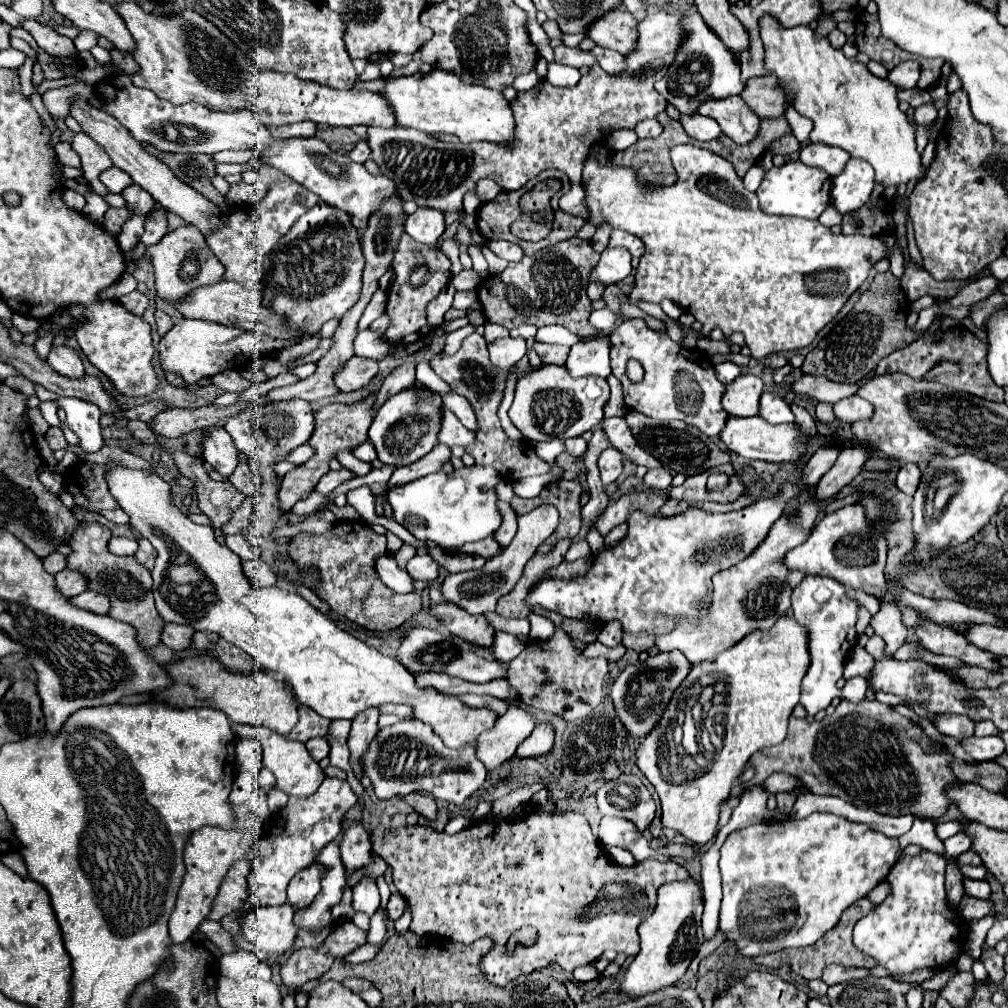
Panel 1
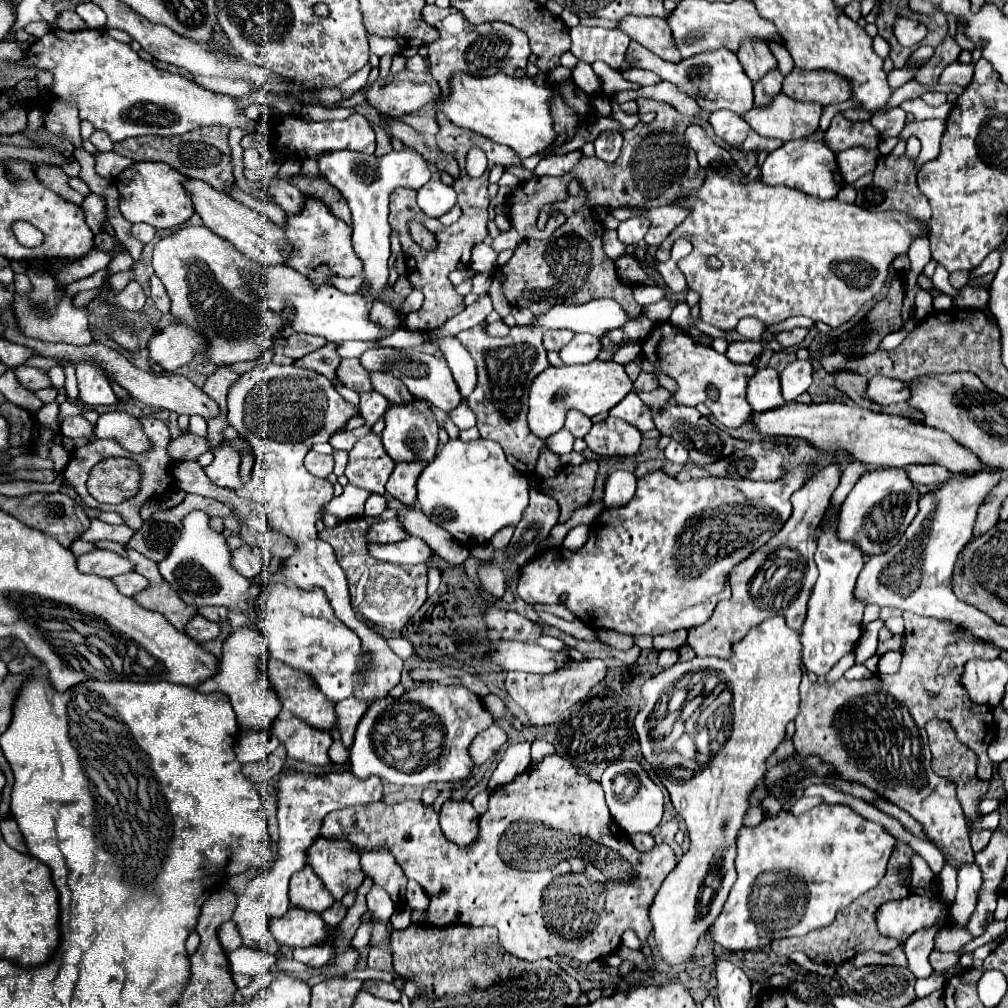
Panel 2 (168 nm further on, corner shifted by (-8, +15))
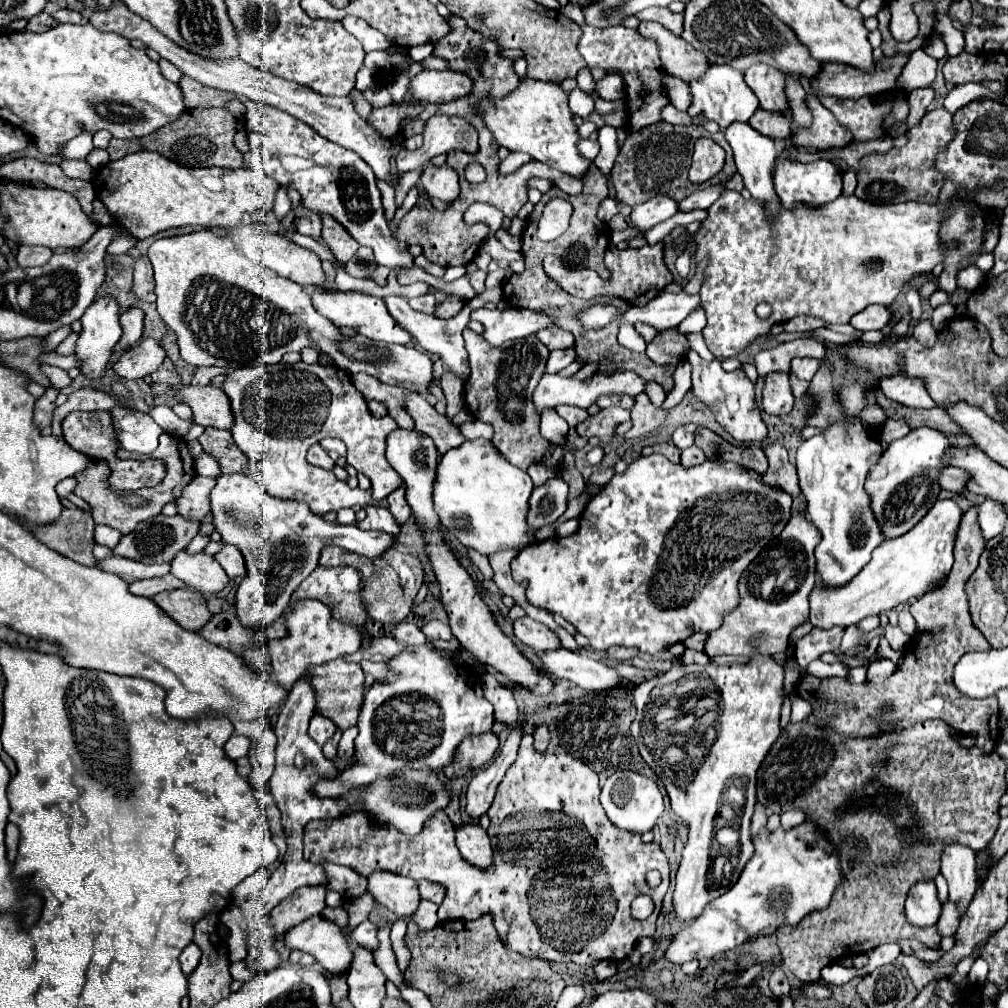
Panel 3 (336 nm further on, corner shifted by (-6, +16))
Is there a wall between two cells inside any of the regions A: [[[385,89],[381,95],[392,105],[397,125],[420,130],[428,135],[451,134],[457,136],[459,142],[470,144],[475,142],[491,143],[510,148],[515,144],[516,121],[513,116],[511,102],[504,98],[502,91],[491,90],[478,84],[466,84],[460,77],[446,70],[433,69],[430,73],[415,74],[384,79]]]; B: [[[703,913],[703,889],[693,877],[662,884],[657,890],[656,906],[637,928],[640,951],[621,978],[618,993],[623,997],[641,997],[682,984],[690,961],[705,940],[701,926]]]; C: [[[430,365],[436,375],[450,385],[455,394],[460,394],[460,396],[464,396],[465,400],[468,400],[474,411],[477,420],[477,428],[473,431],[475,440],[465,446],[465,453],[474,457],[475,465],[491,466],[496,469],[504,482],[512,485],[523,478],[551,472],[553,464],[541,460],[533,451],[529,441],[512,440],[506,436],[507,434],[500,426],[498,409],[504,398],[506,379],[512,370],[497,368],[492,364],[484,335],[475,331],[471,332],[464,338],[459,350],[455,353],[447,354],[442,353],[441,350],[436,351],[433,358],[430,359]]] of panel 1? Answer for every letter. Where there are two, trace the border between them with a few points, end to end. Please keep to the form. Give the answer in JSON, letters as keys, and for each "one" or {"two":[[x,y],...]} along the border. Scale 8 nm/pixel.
{"A":"one","B":"one","C":"one"}

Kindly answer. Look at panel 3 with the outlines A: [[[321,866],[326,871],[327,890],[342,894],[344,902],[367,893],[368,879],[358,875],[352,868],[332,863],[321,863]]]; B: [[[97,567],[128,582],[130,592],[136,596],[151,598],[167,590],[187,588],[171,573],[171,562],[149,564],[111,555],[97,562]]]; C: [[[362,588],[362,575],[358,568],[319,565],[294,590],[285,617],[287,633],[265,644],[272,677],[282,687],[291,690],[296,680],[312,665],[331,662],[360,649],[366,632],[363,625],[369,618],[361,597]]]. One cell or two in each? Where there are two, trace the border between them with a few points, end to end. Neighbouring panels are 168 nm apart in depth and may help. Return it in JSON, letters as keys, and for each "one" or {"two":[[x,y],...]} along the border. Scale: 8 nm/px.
{"A":"one","B":{"two":[[170,573],[137,579],[129,585]]},"C":{"two":[[286,614],[302,599],[314,598],[322,602],[334,618],[362,627]]}}

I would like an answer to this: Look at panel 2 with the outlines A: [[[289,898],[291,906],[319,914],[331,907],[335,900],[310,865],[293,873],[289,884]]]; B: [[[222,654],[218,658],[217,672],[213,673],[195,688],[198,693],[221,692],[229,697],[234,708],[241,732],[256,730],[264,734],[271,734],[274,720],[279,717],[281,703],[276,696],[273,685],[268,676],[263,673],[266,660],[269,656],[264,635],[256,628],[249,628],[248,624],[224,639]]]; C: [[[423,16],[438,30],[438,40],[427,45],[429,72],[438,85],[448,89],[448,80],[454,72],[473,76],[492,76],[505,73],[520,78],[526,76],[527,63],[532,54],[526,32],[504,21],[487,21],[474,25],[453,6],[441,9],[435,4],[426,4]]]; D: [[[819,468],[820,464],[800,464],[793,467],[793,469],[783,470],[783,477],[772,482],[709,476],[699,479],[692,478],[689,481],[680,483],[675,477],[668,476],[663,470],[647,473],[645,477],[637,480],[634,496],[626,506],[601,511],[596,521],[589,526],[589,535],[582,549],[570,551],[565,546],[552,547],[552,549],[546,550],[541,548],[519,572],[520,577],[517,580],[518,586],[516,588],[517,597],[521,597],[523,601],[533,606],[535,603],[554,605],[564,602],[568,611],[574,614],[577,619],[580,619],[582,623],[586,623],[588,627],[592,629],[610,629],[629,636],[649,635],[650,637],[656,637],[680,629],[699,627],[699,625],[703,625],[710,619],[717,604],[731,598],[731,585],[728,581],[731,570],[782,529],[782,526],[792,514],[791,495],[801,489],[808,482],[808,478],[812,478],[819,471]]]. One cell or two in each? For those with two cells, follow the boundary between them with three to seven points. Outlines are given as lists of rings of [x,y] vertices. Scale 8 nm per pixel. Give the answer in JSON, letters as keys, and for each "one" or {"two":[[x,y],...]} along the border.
{"A":"one","B":"one","C":"one","D":"one"}

